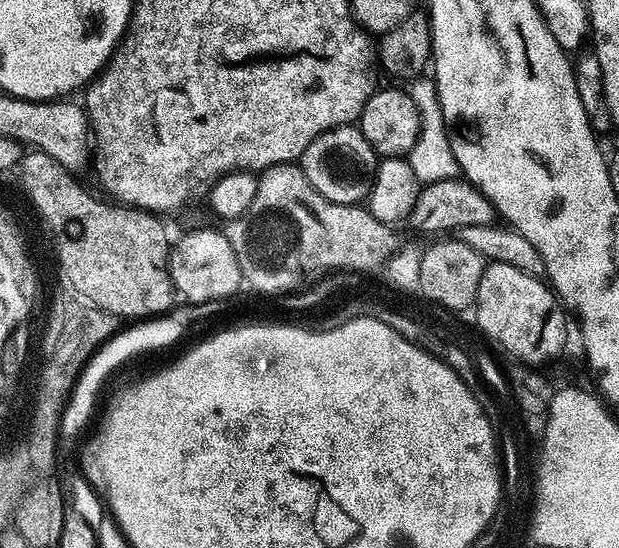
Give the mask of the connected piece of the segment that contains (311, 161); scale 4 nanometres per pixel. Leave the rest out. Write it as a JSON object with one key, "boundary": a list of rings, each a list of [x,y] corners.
{"boundary":[[[343,124],[341,128],[331,128],[329,132],[323,132],[321,136],[316,136],[310,146],[306,146],[304,155],[298,161],[301,168],[304,169],[306,178],[326,198],[330,198],[339,204],[360,204],[367,201],[368,194],[372,190],[372,184],[376,178],[376,167],[378,157],[376,151],[366,142],[366,138],[360,133],[359,127]]]}

